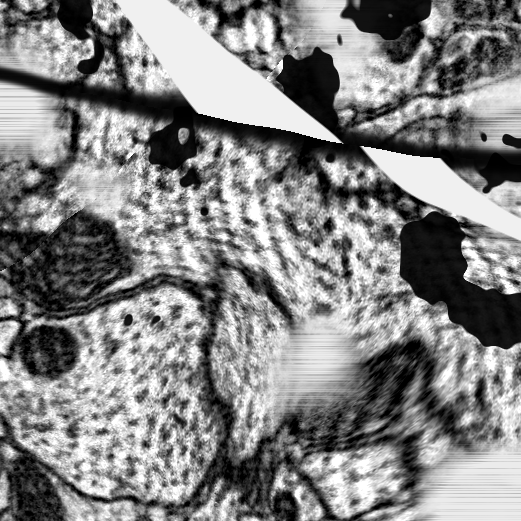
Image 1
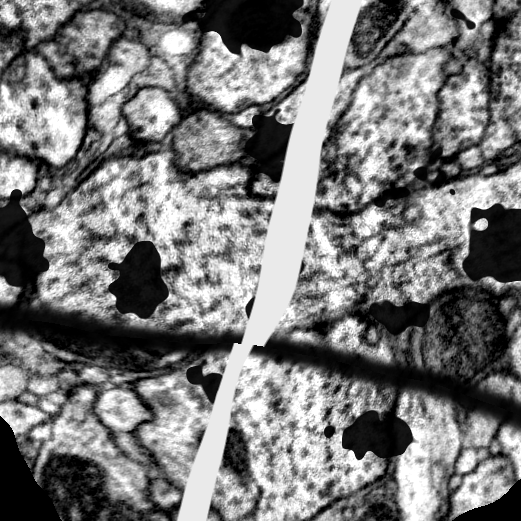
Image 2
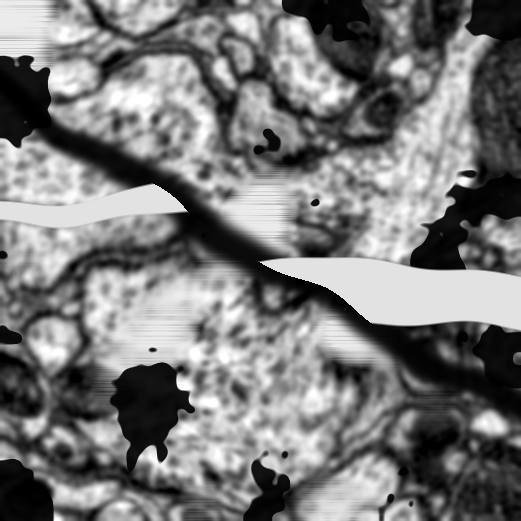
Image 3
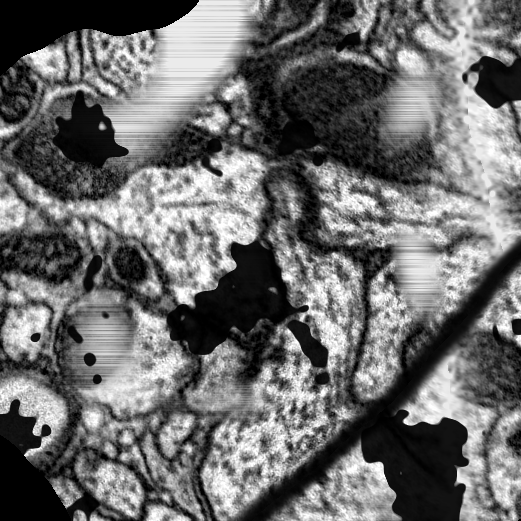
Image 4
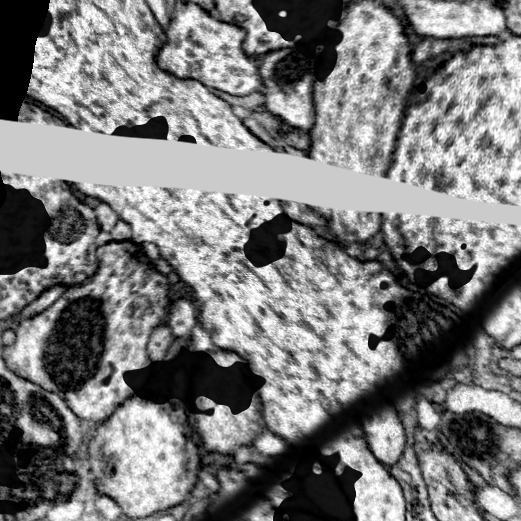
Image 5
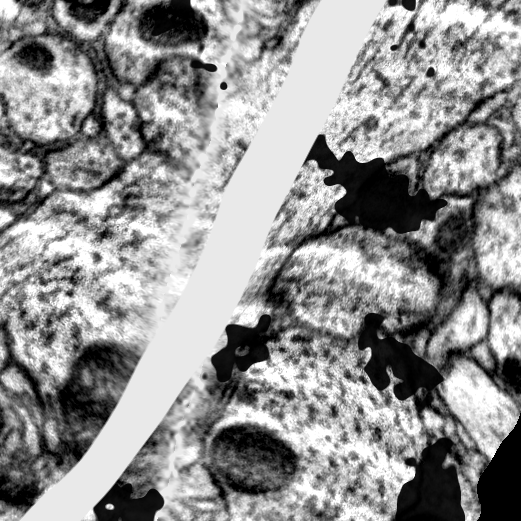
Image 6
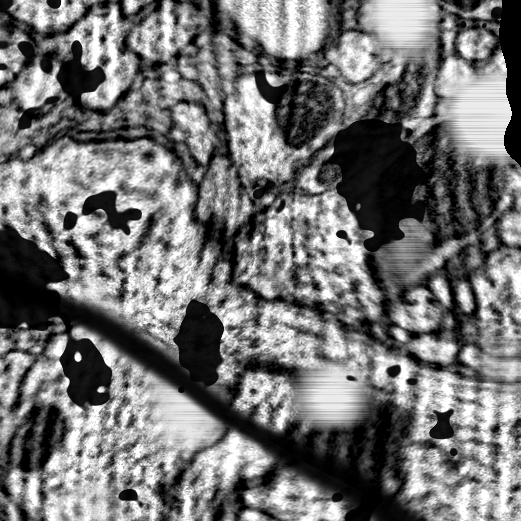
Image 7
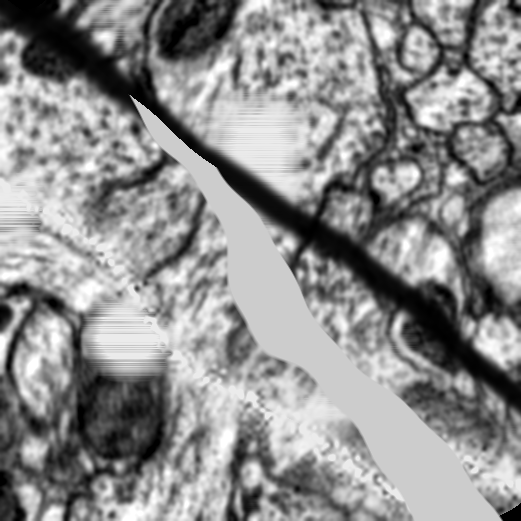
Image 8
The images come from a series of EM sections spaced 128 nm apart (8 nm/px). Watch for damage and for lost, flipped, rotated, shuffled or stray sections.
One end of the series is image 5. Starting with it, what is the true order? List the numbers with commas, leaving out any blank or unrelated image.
5, 6, 1, 2, 8, 7, 4, 3

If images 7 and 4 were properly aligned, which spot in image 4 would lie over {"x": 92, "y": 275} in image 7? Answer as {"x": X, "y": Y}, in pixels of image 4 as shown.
{"x": 312, "y": 446}

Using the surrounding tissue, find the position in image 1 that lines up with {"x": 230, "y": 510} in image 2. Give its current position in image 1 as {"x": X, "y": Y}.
{"x": 28, "y": 436}

